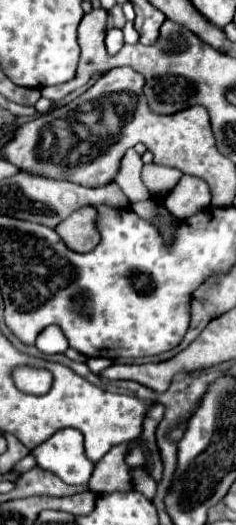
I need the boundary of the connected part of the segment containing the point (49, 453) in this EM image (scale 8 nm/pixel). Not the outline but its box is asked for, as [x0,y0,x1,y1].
[31,429,95,485]

